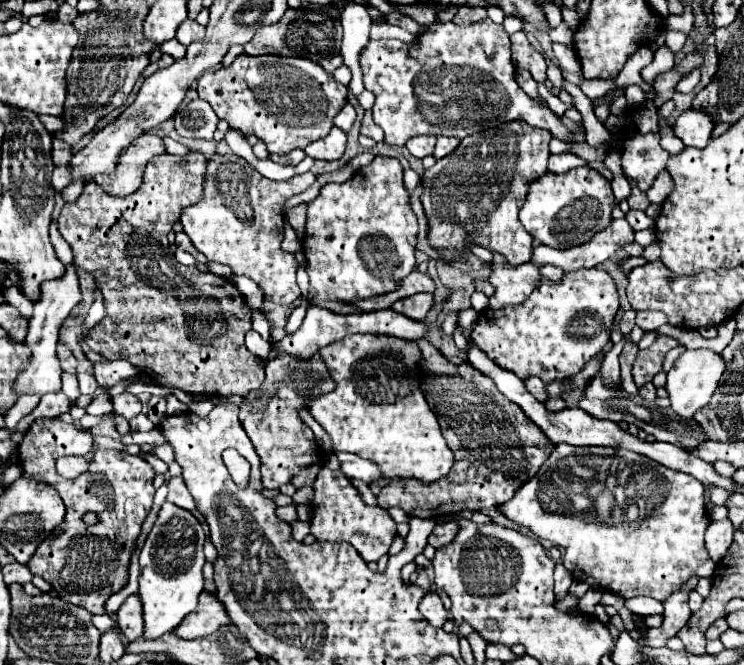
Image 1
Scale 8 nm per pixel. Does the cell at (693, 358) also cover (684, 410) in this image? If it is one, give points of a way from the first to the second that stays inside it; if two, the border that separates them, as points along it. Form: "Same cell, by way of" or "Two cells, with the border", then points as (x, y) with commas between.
Same cell, by way of (691, 385)

